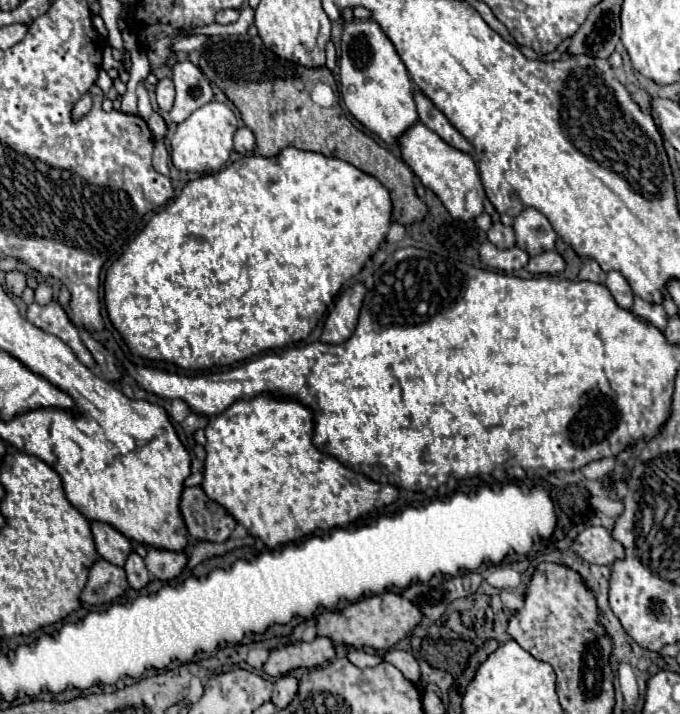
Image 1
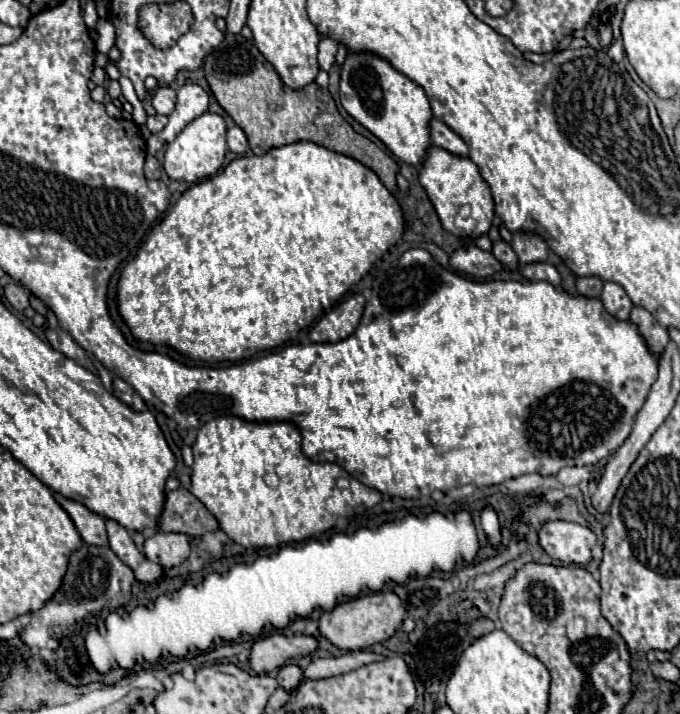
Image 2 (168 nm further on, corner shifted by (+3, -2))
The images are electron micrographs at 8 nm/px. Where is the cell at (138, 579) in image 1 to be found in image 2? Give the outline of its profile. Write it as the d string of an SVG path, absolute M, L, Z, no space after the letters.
M110 519L106 521L106 531L108 531L110 549L116 553L116 557L130 569L136 569L142 563L144 555L136 549L134 541L130 539L130 533L124 527L120 527L116 521L110 521Z

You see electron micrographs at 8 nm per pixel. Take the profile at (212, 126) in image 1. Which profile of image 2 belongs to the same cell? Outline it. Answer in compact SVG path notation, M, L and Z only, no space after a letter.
M208 111L192 119L182 129L182 133L172 143L168 143L164 153L164 171L168 173L170 179L196 183L210 175L216 175L224 163L224 155L226 155L226 121L218 113Z

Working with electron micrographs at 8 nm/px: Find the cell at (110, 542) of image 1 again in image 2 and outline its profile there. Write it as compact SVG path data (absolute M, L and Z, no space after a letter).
M54 493L54 497L66 509L70 519L74 521L74 525L76 525L80 537L84 539L84 543L96 545L96 547L108 547L106 521L100 515L88 511L82 503L76 503L76 501L70 501L70 499L62 497L60 493Z

